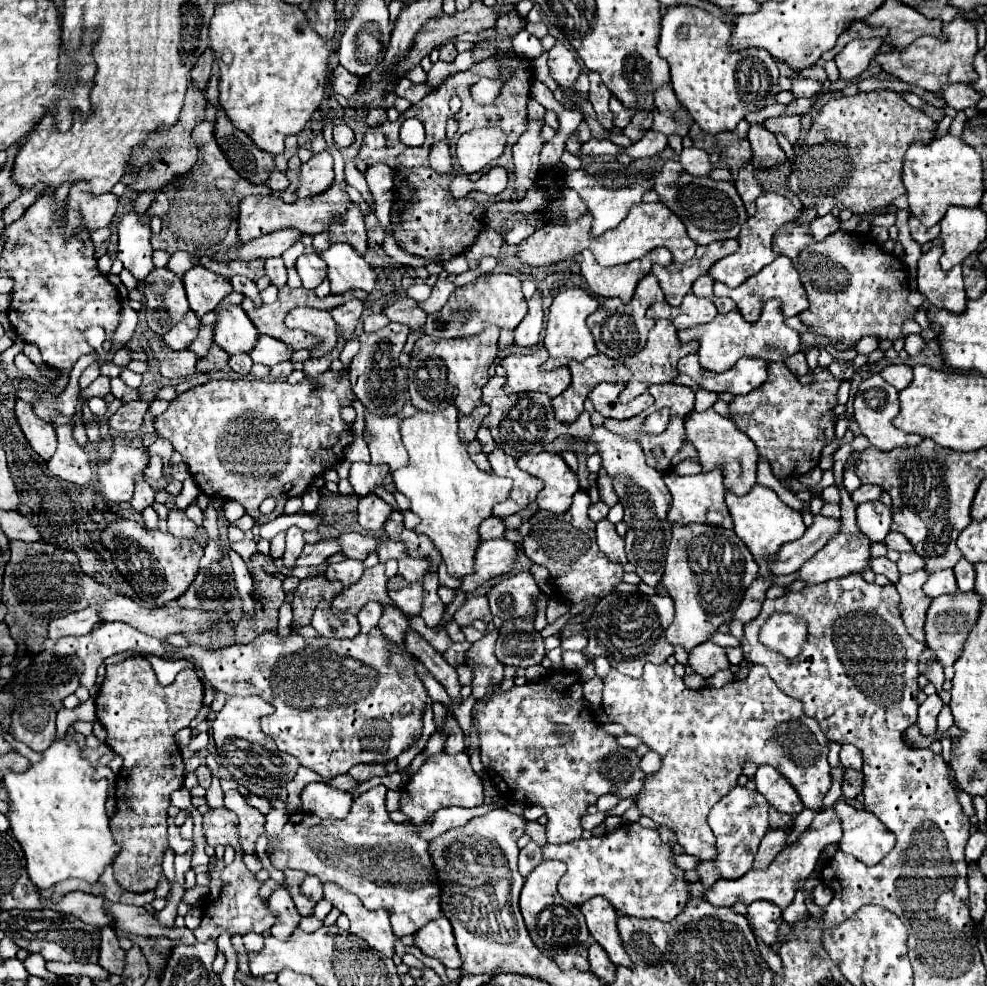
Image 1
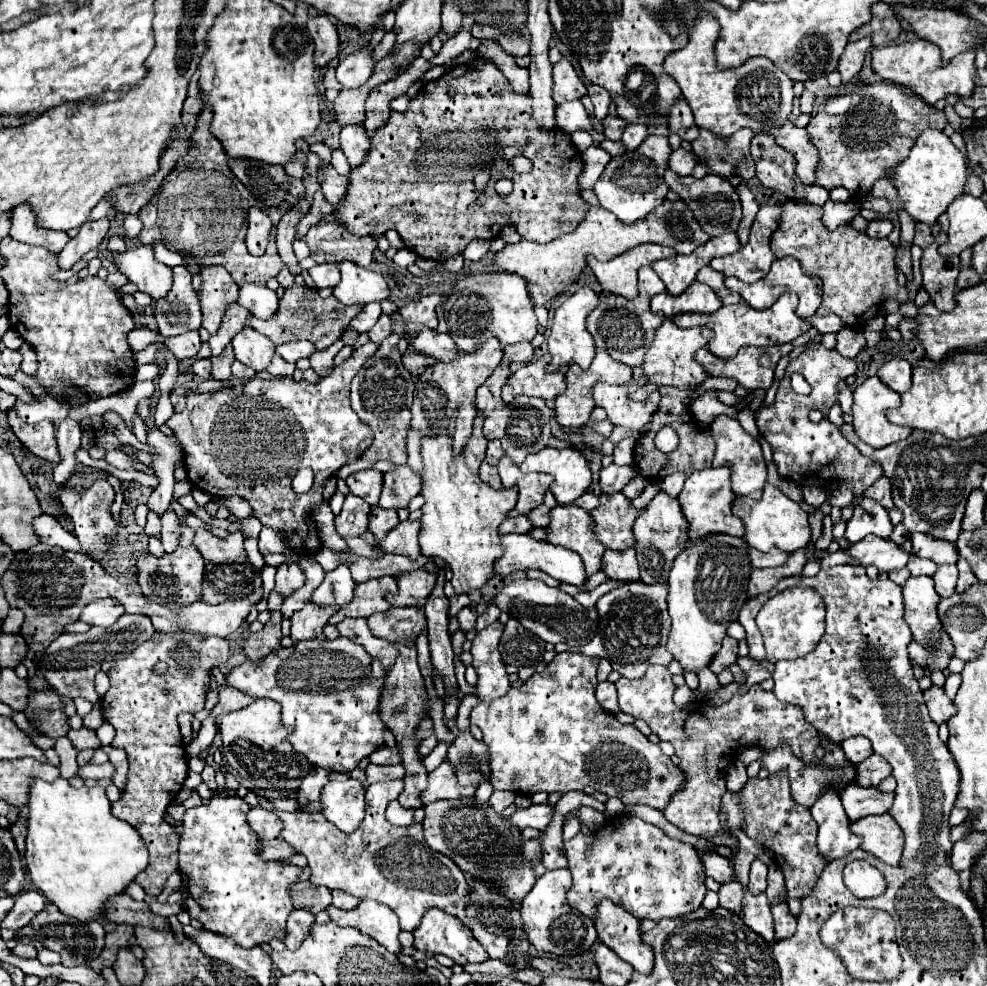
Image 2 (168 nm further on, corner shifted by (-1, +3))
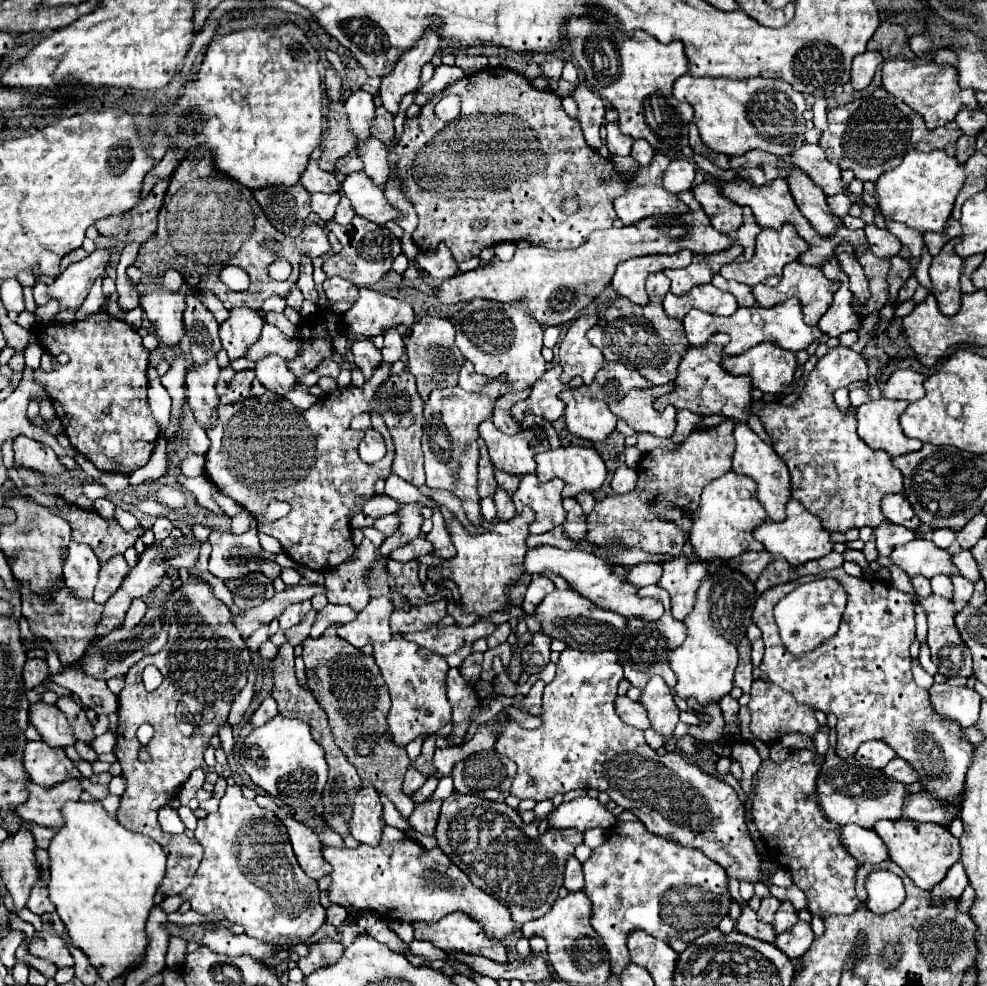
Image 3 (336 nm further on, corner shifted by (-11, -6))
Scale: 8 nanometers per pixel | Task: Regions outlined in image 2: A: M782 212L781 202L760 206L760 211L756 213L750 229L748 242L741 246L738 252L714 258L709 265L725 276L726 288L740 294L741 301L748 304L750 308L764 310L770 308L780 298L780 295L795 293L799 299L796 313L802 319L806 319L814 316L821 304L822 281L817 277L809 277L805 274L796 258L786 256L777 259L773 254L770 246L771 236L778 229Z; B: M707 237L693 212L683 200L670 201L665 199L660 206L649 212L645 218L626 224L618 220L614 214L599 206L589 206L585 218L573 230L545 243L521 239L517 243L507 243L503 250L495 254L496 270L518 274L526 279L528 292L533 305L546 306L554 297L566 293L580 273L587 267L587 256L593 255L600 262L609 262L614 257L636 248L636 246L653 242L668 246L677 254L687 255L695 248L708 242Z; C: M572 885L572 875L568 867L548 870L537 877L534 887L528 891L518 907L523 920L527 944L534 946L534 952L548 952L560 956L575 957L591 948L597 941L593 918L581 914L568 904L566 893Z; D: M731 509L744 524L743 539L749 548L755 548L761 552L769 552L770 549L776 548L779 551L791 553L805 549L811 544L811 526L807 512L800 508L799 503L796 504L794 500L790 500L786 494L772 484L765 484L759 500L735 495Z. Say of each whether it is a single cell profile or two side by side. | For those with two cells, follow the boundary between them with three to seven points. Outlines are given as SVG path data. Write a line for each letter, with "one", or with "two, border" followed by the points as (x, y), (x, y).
A: two, border (777, 259), (769, 267), (768, 271), (755, 281), (744, 282), (734, 276), (725, 277)
B: one
C: one
D: one

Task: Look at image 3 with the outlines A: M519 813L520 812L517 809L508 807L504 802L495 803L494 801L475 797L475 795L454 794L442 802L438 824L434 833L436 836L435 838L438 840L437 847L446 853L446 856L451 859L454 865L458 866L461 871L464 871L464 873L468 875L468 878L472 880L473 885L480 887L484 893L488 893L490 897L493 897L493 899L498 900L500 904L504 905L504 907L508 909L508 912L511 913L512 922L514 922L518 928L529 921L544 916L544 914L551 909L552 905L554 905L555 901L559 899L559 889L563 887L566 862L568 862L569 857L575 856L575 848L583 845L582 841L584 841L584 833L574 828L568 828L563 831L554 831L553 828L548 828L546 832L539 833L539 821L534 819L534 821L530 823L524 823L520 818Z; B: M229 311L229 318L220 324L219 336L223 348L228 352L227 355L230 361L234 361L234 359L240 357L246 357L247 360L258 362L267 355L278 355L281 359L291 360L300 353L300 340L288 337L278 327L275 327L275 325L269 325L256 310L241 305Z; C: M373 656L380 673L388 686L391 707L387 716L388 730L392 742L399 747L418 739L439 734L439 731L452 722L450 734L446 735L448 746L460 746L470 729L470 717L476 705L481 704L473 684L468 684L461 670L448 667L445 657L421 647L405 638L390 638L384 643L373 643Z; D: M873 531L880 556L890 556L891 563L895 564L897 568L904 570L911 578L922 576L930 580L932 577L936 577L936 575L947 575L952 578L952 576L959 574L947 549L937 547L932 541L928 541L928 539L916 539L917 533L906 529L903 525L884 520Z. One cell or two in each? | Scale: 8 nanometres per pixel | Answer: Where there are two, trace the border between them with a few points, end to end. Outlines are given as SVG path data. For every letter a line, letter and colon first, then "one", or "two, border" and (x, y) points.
A: one
B: two, border (265, 322), (255, 342), (244, 353), (245, 356)
C: two, border (450, 669), (446, 674), (446, 696), (452, 709), (451, 721)
D: two, border (915, 539), (898, 545), (890, 555)

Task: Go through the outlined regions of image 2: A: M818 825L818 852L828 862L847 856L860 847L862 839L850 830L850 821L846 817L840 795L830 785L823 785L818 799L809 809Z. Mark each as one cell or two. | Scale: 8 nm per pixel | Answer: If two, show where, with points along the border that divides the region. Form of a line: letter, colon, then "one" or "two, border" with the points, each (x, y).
A: one

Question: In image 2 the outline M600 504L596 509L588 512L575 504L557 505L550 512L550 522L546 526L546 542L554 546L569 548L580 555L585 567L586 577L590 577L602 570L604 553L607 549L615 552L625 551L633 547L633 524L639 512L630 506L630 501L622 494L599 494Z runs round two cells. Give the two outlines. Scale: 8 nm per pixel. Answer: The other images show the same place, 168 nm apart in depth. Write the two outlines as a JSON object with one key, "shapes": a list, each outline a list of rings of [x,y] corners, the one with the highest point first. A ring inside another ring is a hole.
{"shapes":[[[[599,494],[600,504],[590,512],[594,521],[594,533],[606,549],[615,552],[633,547],[633,524],[639,512],[630,506],[630,501],[622,494]]],[[[575,504],[557,505],[550,512],[550,522],[546,531],[546,542],[569,548],[580,555],[586,577],[602,570],[607,549],[594,533],[594,521],[590,512]]]]}

